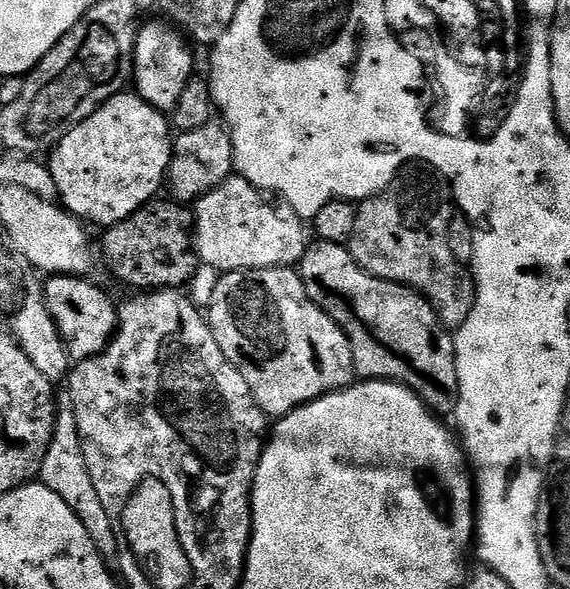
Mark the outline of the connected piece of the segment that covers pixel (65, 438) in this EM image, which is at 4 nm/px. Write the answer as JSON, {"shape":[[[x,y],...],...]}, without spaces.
{"shape":[[[58,407],[52,429],[53,437],[47,446],[45,457],[41,459],[41,470],[39,473],[40,483],[45,484],[47,490],[55,490],[55,494],[59,494],[59,498],[63,498],[63,502],[67,502],[67,506],[71,506],[71,510],[75,510],[75,518],[79,518],[79,522],[83,522],[83,526],[87,530],[87,534],[91,534],[91,542],[95,542],[95,550],[97,553],[99,553],[105,561],[113,562],[113,559],[117,556],[117,536],[119,540],[119,528],[115,523],[114,517],[109,516],[108,510],[103,508],[103,502],[99,498],[99,490],[95,490],[95,482],[91,482],[91,474],[87,470],[87,462],[83,458],[83,446],[77,433],[77,419],[75,418],[72,407]]]}

